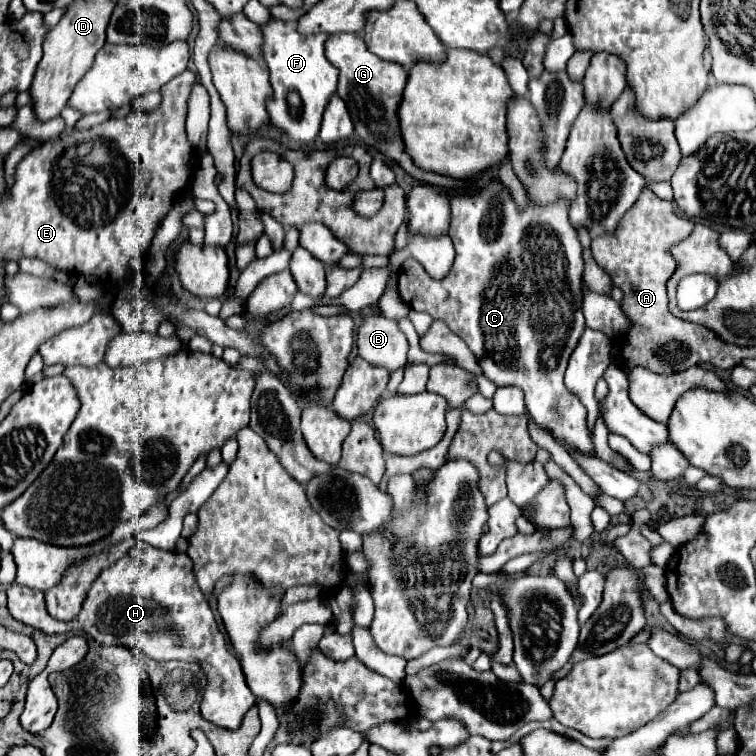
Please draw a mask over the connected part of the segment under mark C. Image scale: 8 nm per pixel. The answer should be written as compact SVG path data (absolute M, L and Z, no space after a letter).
M491 179L489 183L481 185L481 183L475 183L477 187L463 187L453 199L451 199L451 213L453 213L453 219L451 219L451 229L449 229L449 237L455 245L455 263L449 271L447 277L443 277L441 281L429 277L429 273L425 273L423 265L417 261L417 259L407 259L401 269L399 269L399 283L397 283L397 289L399 289L399 295L401 299L415 311L425 311L429 313L433 319L441 319L445 321L445 325L457 333L467 345L469 349L477 355L479 363L481 363L481 369L483 369L483 375L493 381L497 387L501 385L515 385L519 387L523 393L525 393L525 403L527 403L527 411L533 415L535 423L549 429L555 437L559 439L565 439L567 443L571 443L575 449L579 449L581 453L587 453L587 455L595 455L593 451L593 441L589 437L589 431L587 431L587 425L585 425L585 417L587 417L587 409L585 405L581 405L581 399L575 395L575 393L569 393L569 389L565 389L565 383L563 383L563 373L567 369L567 361L569 361L569 355L573 353L573 349L577 347L577 341L585 329L585 319L581 317L581 285L583 285L583 259L581 259L581 241L577 241L577 231L569 225L567 221L567 203L565 201L553 201L553 205L533 205L533 201L529 201L529 195L527 195L527 205L525 209L519 209L519 205L513 201L509 189L505 189L505 185L497 179Z

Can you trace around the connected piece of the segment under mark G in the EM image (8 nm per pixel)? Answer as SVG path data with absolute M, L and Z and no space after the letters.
M357 33L329 35L329 39L325 43L325 57L329 59L329 63L333 67L337 67L341 71L339 73L337 95L345 101L345 105L347 105L347 109L351 113L351 119L355 123L355 133L357 133L357 137L363 139L365 145L371 145L371 147L379 149L383 155L395 159L409 175L413 175L419 181L427 181L427 183L439 185L439 187L455 187L455 185L459 185L459 181L455 181L455 179L417 169L411 163L409 155L403 151L399 125L397 125L397 113L395 113L397 105L401 101L401 95L403 95L405 81L407 81L407 71L401 65L383 61L381 57L371 53L365 47L363 37L357 35Z

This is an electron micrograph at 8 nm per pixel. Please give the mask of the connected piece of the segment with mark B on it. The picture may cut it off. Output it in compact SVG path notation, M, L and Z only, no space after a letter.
M365 315L357 329L357 353L373 365L395 371L407 361L407 339L397 321L383 315Z

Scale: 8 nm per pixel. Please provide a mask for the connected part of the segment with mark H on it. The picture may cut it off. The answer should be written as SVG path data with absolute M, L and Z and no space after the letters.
M137 541L125 557L115 561L93 581L79 615L71 621L49 617L43 591L17 583L7 589L7 607L17 621L23 621L47 635L83 631L99 645L139 649L155 661L179 659L197 663L207 677L201 715L219 727L237 729L241 725L241 717L255 703L255 695L247 687L241 661L229 651L215 615L195 583L193 563L185 553L163 551Z

